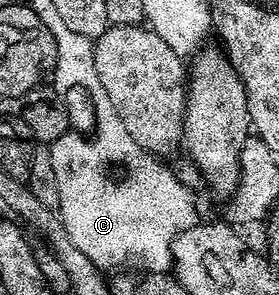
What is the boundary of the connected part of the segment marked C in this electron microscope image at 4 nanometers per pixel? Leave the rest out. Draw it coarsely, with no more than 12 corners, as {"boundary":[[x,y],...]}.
{"boundary":[[97,78],[92,142],[49,143],[58,216],[102,270],[169,273],[185,186],[114,186],[131,138]]}

